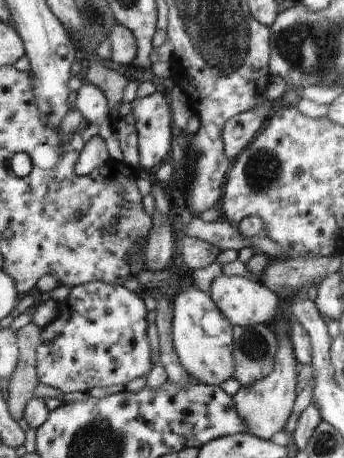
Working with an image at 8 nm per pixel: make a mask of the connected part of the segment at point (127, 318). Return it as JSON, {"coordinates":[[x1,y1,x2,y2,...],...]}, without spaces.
{"coordinates":[[101,281,87,283,70,289,65,301,57,303,57,316,42,329,42,341,36,350,36,375,38,384,59,389,64,394,85,393,95,387,126,386,134,379,148,377,155,364,151,361,146,310,139,293,133,293,120,284]]}

